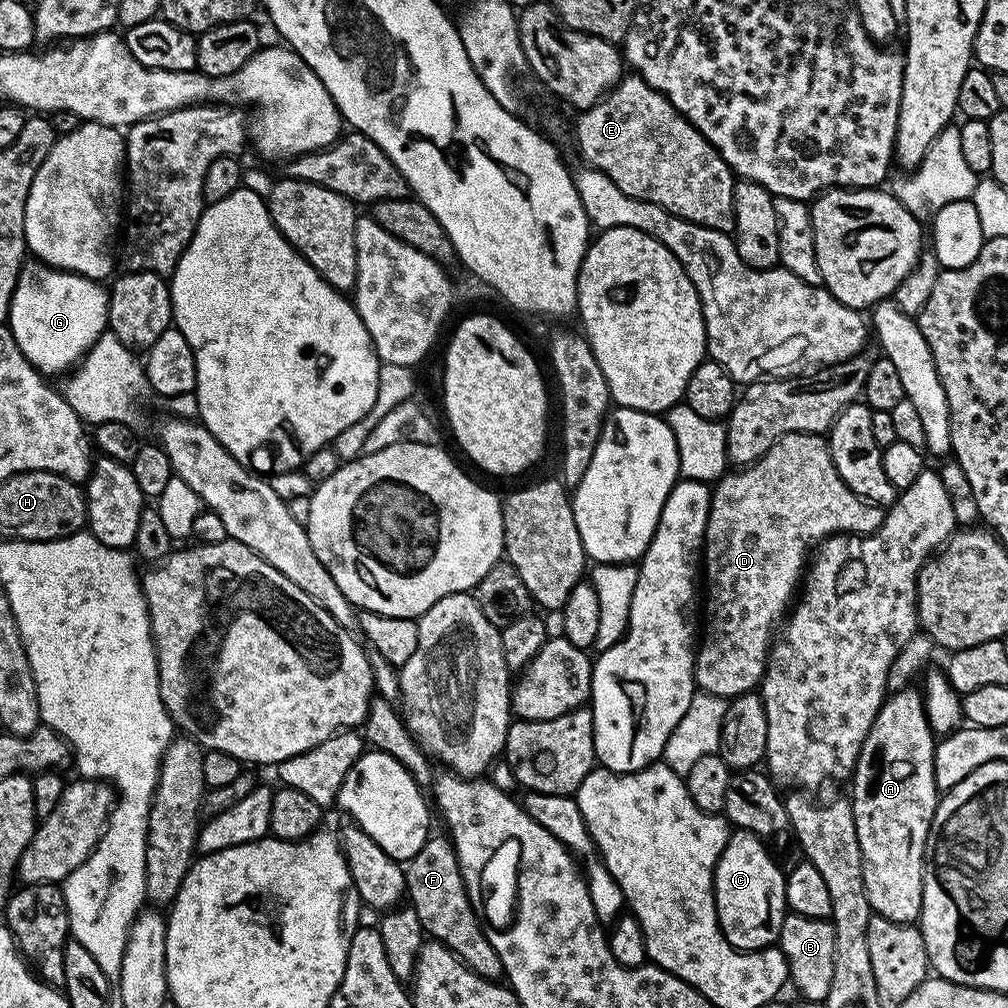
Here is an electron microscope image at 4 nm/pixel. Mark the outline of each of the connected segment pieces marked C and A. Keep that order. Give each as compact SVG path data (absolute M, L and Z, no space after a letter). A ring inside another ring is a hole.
M733 831L714 870L714 902L720 929L726 942L730 942L730 946L740 949L741 952L757 952L759 948L771 948L780 939L782 922L786 915L784 903L786 872L785 869L782 870L776 865L775 858L768 853L768 847L765 841L754 834Z
M909 686L893 691L885 699L884 705L878 710L874 718L874 726L870 726L870 734L858 754L856 771L852 773L850 787L850 799L852 813L854 814L854 826L858 830L858 842L862 850L862 870L864 871L864 885L866 886L866 898L875 915L882 918L890 918L890 922L902 922L903 924L916 924L920 919L922 910L922 898L924 897L924 847L928 845L928 831L932 825L932 815L936 813L938 803L938 789L934 778L934 754L936 753L937 737L932 731L932 724L928 720L928 711L924 709L924 698L915 687Z

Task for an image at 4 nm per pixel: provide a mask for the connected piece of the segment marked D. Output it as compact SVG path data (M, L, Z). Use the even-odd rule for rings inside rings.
M815 432L786 434L782 438L778 438L774 442L774 446L770 446L770 450L766 450L766 454L762 454L762 458L758 458L754 463L741 467L739 470L732 471L715 481L712 488L710 514L706 522L706 534L704 535L704 547L702 549L702 576L703 579L704 576L708 579L708 597L704 600L704 612L702 608L702 635L699 637L696 648L697 689L725 698L746 695L764 679L764 668L768 664L768 653L774 643L774 633L781 621L785 619L786 613L801 587L802 577L805 575L806 565L810 560L810 553L816 545L828 536L867 534L878 530L878 526L882 526L885 514L885 509L879 508L876 504L871 504L869 500L863 500L861 496L854 494L854 490L850 490L850 486L846 486L846 482L842 482L842 478L834 466L834 458L830 458L827 439Z

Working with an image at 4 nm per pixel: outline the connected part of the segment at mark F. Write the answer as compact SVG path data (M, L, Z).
M444 834L430 835L422 850L410 858L403 869L407 903L418 914L418 922L422 922L425 933L433 941L445 944L466 967L474 970L474 974L499 981L504 976L502 958L498 958L498 950L490 946L472 907L451 839Z

